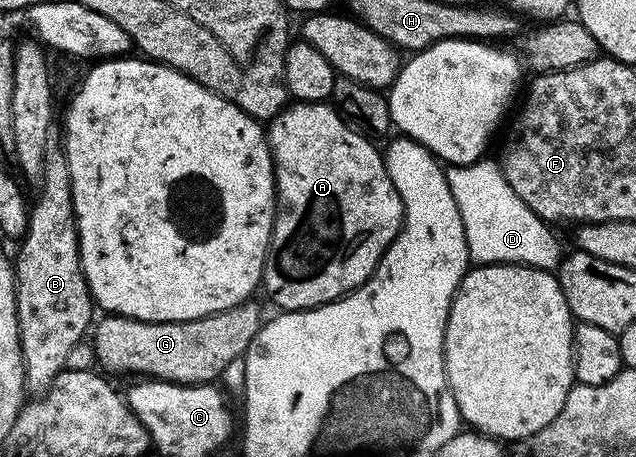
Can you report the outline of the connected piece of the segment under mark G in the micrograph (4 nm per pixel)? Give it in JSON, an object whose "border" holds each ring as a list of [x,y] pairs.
{"border":[[[253,303],[236,304],[222,312],[183,322],[147,322],[126,316],[105,314],[96,321],[91,332],[93,352],[97,355],[98,362],[102,364],[100,367],[106,373],[130,372],[133,378],[166,380],[172,384],[212,384],[224,377],[227,366],[231,366],[231,362],[244,357],[255,334],[261,329],[263,323],[261,308]]]}

